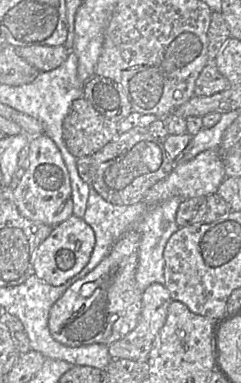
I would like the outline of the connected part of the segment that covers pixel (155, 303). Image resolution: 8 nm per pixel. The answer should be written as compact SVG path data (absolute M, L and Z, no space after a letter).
M153 283L142 292L142 308L133 330L108 346L111 359L146 362L152 344L165 323L172 298L164 284Z

